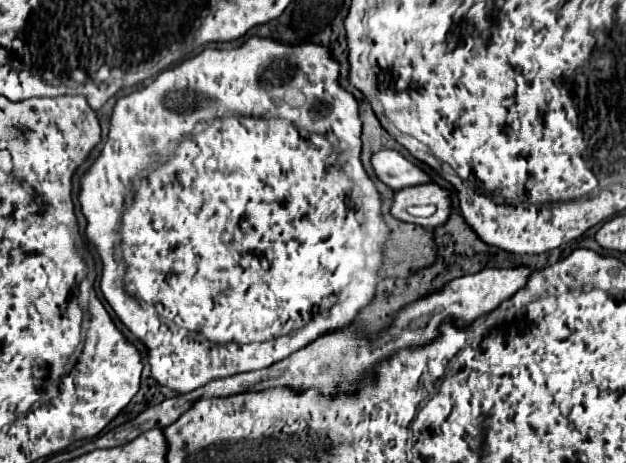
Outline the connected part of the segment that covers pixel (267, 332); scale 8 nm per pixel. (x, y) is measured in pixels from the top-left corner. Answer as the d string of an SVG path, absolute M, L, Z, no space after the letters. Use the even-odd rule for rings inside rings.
M250 36L238 48L230 50L206 48L196 56L184 58L182 62L178 62L178 66L161 72L152 84L144 86L142 90L120 96L114 104L114 114L110 118L106 144L100 156L90 164L90 168L80 178L78 202L88 222L86 238L94 244L102 260L101 291L112 310L116 312L118 320L146 346L148 350L146 360L150 364L152 378L160 386L166 386L170 390L196 390L216 378L226 378L232 374L270 366L272 362L278 362L280 358L286 358L288 354L308 346L326 332L334 332L348 326L352 318L356 318L358 312L370 304L375 296L379 282L378 271L381 267L376 263L384 258L384 248L386 242L390 240L390 228L382 214L380 192L376 190L376 184L366 174L360 160L362 118L360 114L356 114L356 110L296 110L296 122L292 122L292 118L284 118L284 114L268 110L268 106L286 106L284 92L290 88L296 88L306 96L304 106L358 106L358 100L340 86L340 62L334 60L330 48L314 42L302 42L292 46L272 36ZM180 128L184 130L184 138L174 142L176 146L172 158L166 162L158 162L156 168L150 170L146 178L140 178L150 164L150 156L160 156L170 152L170 142L172 142L170 138L176 132L180 132ZM328 134L344 134L344 138L328 138Z

